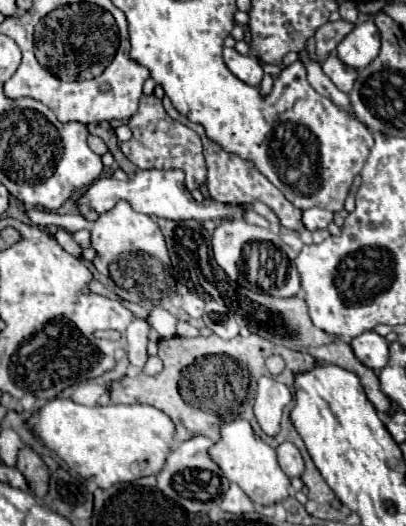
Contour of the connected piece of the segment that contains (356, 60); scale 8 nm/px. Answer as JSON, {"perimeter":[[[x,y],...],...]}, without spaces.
{"perimeter":[[[367,19],[363,23],[357,23],[355,29],[337,45],[339,59],[355,69],[361,69],[369,65],[381,47],[381,37],[377,33],[377,27],[373,19]]]}

